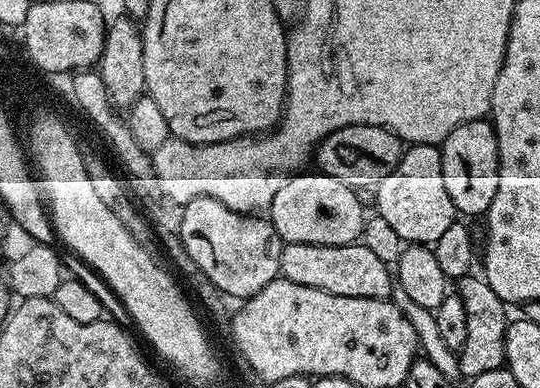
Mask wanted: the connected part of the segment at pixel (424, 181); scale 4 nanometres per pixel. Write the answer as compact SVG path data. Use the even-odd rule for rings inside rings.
M414 143L404 148L399 165L375 189L381 219L409 245L431 245L458 218L459 213L443 185L440 146Z

